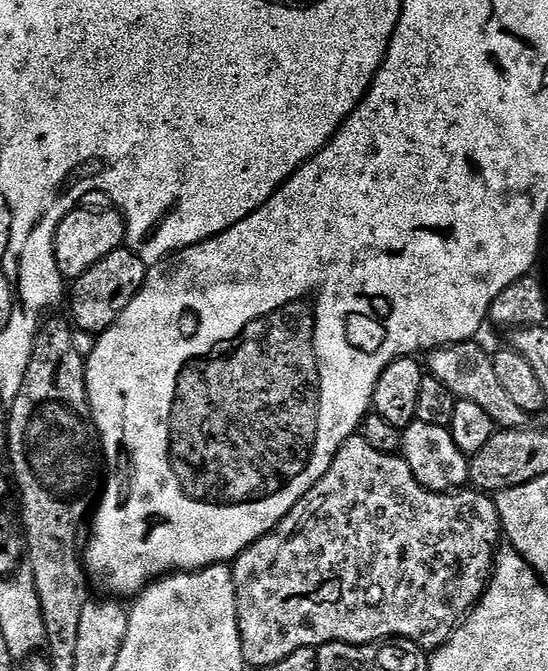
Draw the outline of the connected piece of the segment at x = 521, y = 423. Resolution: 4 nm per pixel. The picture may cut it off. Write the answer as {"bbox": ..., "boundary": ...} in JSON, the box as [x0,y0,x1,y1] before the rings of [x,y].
{"bbox":[426,341,530,429],"boundary":[[[464,341],[445,348],[433,349],[427,355],[426,368],[429,375],[450,390],[457,401],[470,401],[480,406],[499,429],[525,429],[529,425],[530,416],[512,404],[500,385],[494,373],[491,355],[486,354],[475,341]]]}

